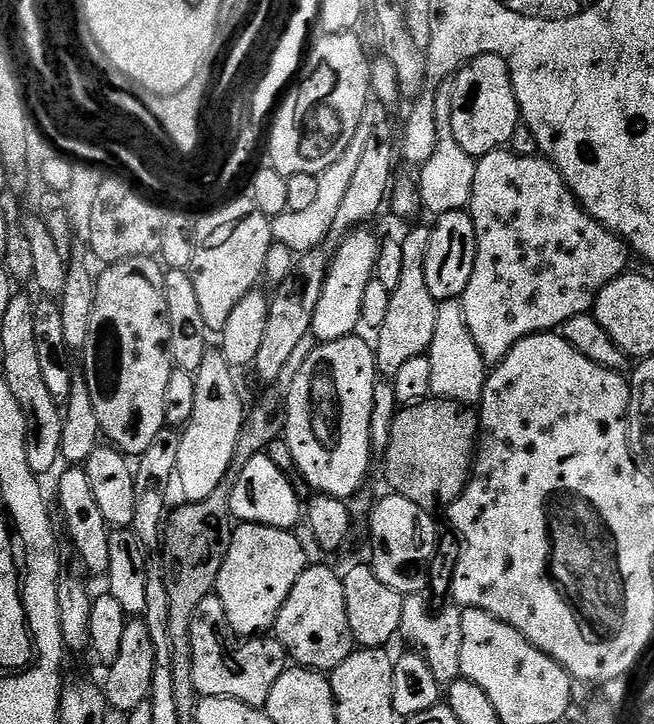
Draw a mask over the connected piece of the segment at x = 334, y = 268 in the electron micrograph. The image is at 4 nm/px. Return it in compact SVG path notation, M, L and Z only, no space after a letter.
M353 230L339 241L328 261L328 272L315 307L311 333L317 341L337 340L353 335L361 327L362 297L366 286L374 279L381 241L372 232Z

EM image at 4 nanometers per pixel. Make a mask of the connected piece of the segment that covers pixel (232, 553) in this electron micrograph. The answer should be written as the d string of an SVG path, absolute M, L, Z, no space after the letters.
M241 523L228 543L228 553L214 589L215 595L222 598L229 629L240 638L267 633L276 623L278 610L290 598L294 582L298 582L307 567L309 562L295 531Z

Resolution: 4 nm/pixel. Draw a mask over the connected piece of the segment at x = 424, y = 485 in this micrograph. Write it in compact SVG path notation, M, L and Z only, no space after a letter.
M429 398L418 404L401 407L390 426L390 442L383 449L384 476L395 495L410 498L414 506L433 514L443 513L464 493L474 463L478 443L478 416L469 405L453 400Z

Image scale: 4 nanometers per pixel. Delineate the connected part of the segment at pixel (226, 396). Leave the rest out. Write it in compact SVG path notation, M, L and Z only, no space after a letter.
M205 347L202 366L198 366L194 375L194 414L190 414L190 422L180 432L175 475L178 484L180 480L183 499L188 502L210 498L210 494L214 494L214 490L218 490L218 486L229 479L233 471L232 460L237 459L240 431L246 419L246 403L240 397L240 388L236 385L237 373L219 347Z

